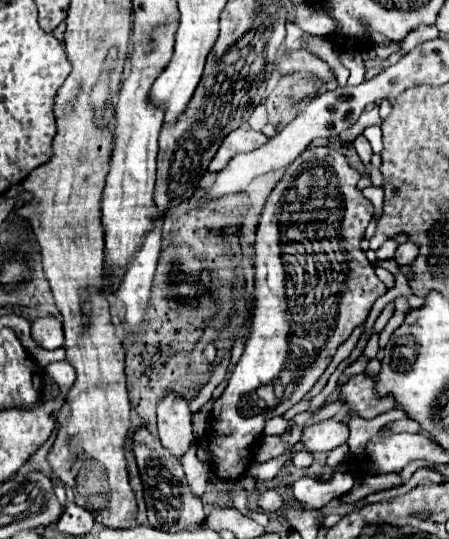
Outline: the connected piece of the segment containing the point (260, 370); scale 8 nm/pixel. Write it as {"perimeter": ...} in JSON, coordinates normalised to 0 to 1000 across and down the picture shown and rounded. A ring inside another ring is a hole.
{"perimeter":[[[713,271],[713,275],[690,275],[682,278],[677,286],[668,286],[637,315],[637,323],[628,327],[628,334],[615,341],[615,349],[606,353],[606,360],[597,364],[592,371],[592,382],[584,390],[584,401],[579,401],[579,419],[570,427],[570,453],[566,453],[566,482],[570,482],[570,531],[566,531],[566,553],[570,553],[570,575],[566,575],[566,590],[561,590],[561,609],[557,609],[557,627],[548,631],[548,646],[543,646],[543,657],[535,664],[535,672],[526,675],[526,686],[499,724],[499,731],[477,746],[477,757],[472,757],[472,798],[468,798],[468,809],[463,809],[463,831],[477,846],[472,853],[472,868],[477,868],[477,879],[490,887],[490,891],[535,891],[548,876],[552,876],[552,857],[543,850],[557,850],[566,831],[570,831],[570,816],[579,816],[588,805],[588,787],[592,779],[610,776],[610,772],[628,772],[641,757],[650,757],[659,746],[668,746],[690,724],[695,716],[713,705],[713,698],[722,694],[722,686],[731,683],[731,675],[739,672],[744,657],[748,657],[748,646],[775,631],[775,623],[788,616],[788,609],[806,605],[820,590],[820,579],[829,571],[829,564],[837,560],[837,553],[846,553],[855,542],[860,542],[860,531],[851,527],[851,519],[833,508],[833,494],[820,486],[815,471],[802,464],[802,445],[811,442],[811,427],[820,419],[820,412],[829,408],[829,397],[833,397],[833,386],[829,386],[829,375],[815,371],[806,364],[806,356],[793,349],[802,334],[802,323],[775,308],[771,293],[766,289],[753,289],[744,278],[735,278],[731,271]],[[686,449],[713,449],[713,464],[708,471],[686,471],[686,468],[664,468],[664,464],[690,464]],[[619,709],[619,742],[615,742],[615,753],[610,757],[597,757],[588,750],[588,742],[575,738],[575,720],[579,716],[592,716],[592,712],[615,712]]]}

